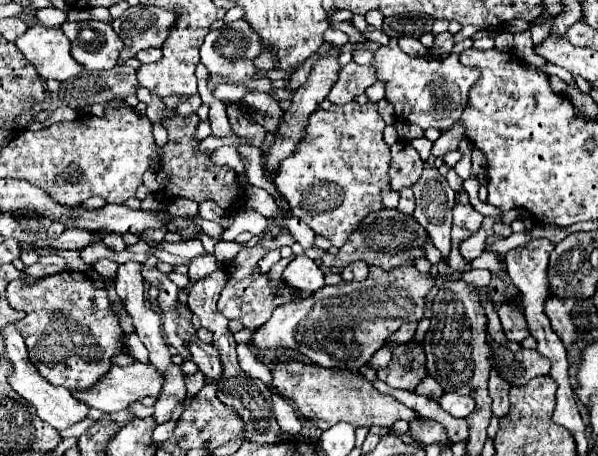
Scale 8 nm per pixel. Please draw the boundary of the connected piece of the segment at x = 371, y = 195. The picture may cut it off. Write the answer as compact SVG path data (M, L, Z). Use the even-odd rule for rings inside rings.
M368 102L359 104L332 105L330 109L317 109L309 117L307 138L299 144L299 150L281 162L279 174L275 176L275 186L289 202L291 214L311 226L315 234L321 234L331 240L335 248L341 248L351 232L371 214L383 208L381 192L389 188L389 166L391 154L389 146L383 140L385 122L378 113L377 104Z

